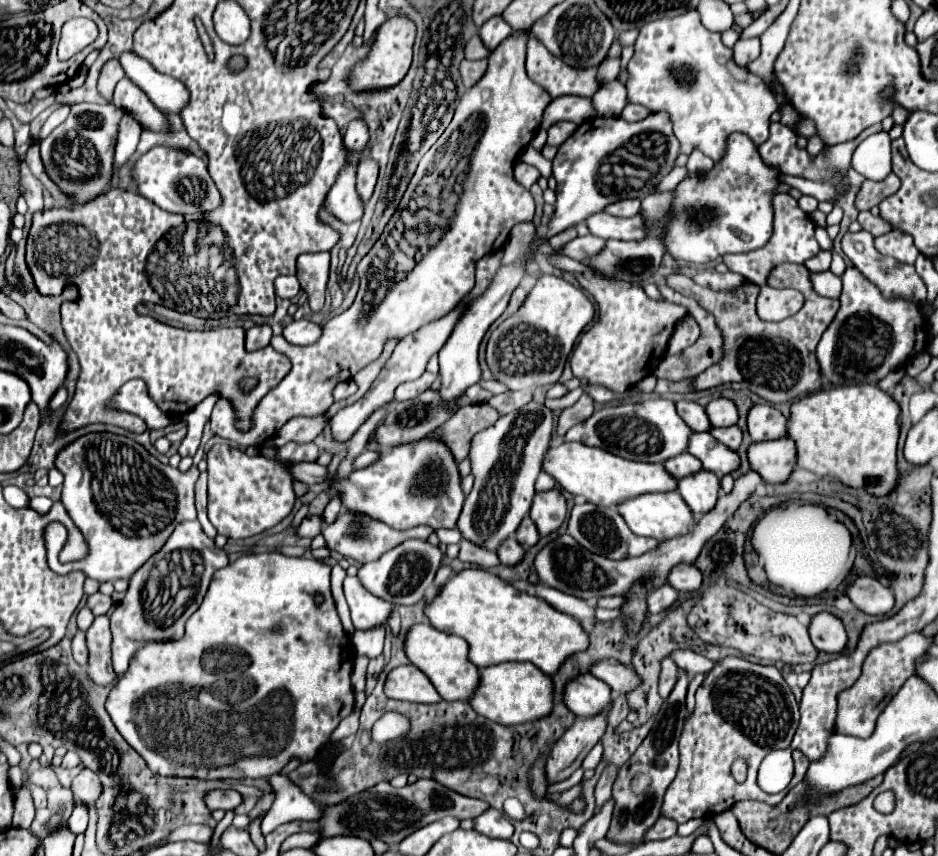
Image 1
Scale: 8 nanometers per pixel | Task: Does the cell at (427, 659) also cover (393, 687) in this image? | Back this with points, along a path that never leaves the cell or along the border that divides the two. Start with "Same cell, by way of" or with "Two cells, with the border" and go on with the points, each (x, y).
Two cells, with the border (411, 663), (430, 679), (430, 682), (432, 682), (434, 688), (436, 688), (438, 694), (443, 699)

